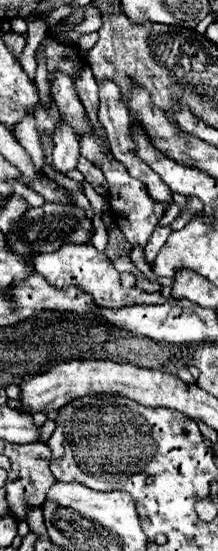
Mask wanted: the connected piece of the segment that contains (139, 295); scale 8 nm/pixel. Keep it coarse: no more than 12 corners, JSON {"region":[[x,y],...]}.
{"region":[[92,245],[32,253],[56,289],[78,287],[102,309],[164,303],[160,293],[120,285]]}

